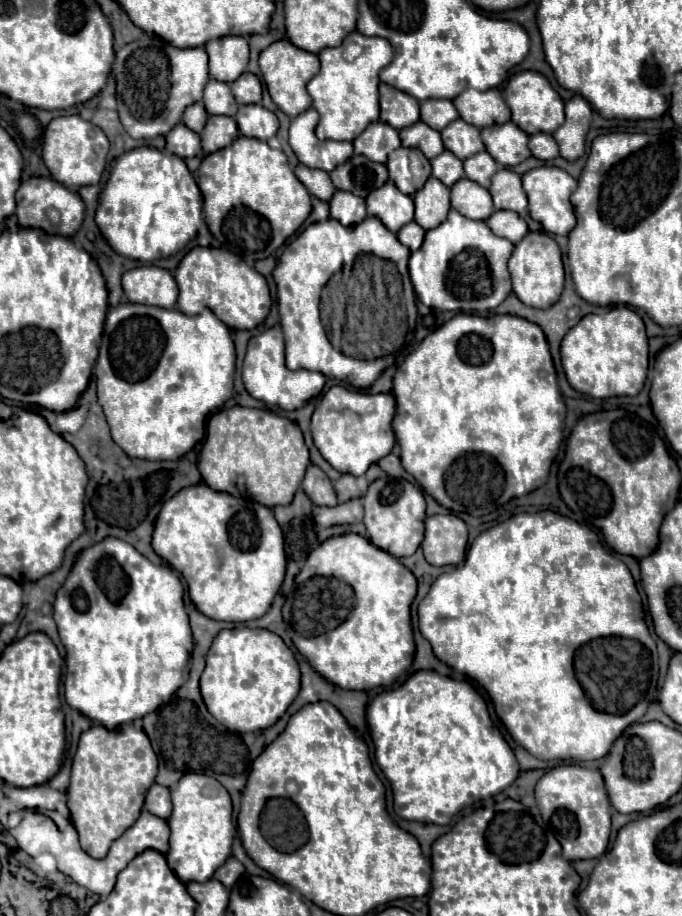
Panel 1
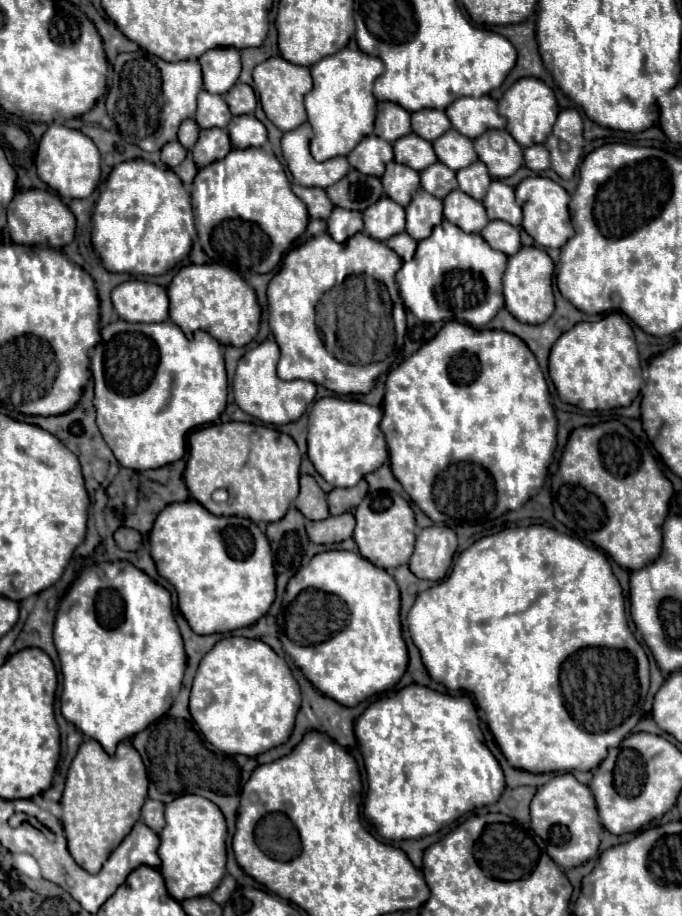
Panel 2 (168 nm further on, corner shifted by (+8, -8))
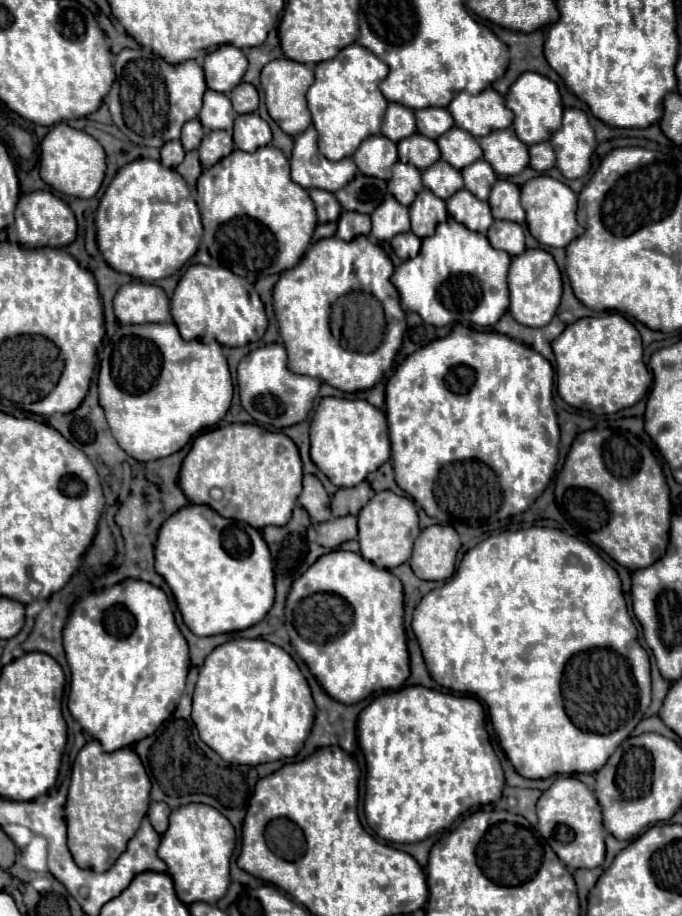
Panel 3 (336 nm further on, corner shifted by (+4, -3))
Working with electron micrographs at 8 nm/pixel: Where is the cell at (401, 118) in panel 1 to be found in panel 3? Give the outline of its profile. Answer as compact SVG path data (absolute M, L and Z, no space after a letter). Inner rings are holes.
M388 103L384 121L382 121L382 135L386 135L388 139L392 139L394 143L398 143L400 139L414 135L416 133L416 125L414 125L414 111L398 105L398 103Z

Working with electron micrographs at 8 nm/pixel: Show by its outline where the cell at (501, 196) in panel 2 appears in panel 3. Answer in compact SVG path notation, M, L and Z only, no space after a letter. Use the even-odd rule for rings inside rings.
M498 179L496 187L492 187L492 195L488 199L492 207L494 219L504 219L504 221L514 221L514 223L524 223L524 209L520 205L520 187L506 181Z

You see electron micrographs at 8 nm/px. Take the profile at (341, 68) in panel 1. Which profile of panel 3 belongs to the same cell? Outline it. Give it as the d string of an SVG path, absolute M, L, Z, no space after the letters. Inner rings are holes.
M358 43L348 45L336 59L318 63L314 67L316 81L306 93L308 109L312 113L314 127L320 135L320 153L328 161L340 161L352 157L356 147L372 135L380 133L382 117L388 107L388 101L380 93L378 85L388 75L388 65L372 55L368 49Z

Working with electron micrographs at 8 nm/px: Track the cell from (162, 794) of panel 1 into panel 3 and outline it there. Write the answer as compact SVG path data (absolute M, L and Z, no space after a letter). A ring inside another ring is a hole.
M152 803L148 809L148 819L152 823L152 827L162 835L168 829L168 817L170 817L172 809L166 803Z

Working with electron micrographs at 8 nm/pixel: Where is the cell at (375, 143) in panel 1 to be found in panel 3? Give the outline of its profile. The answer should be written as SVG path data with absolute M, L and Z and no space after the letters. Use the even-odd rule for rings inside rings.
M384 135L368 137L352 157L362 175L388 181L392 177L392 165L398 161L396 143L384 139Z

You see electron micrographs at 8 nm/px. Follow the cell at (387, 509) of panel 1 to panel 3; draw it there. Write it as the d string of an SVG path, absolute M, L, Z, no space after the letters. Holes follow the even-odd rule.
M392 491L376 493L368 505L358 513L358 543L360 555L380 569L394 569L406 563L412 555L412 545L420 533L418 513L408 497L400 497Z

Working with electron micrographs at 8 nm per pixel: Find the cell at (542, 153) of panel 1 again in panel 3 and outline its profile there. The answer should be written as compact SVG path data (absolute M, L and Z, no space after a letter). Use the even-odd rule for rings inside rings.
M536 143L530 147L530 167L538 173L552 169L556 163L556 153L550 143Z

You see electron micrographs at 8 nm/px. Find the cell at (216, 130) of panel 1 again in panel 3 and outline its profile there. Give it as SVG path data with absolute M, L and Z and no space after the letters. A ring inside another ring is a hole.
M208 131L198 147L200 163L204 169L212 167L232 151L234 151L234 143L232 143L232 133L228 131Z

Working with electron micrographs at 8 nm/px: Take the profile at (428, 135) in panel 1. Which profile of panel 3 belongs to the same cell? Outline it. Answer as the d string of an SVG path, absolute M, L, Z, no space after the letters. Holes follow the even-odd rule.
M414 133L398 143L398 157L402 163L412 163L416 169L422 171L440 159L440 149L436 141Z

